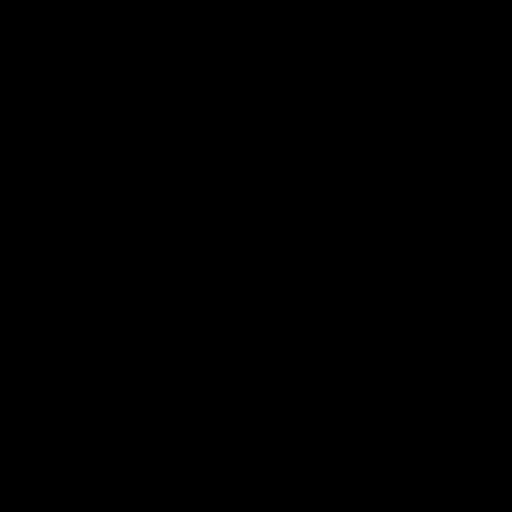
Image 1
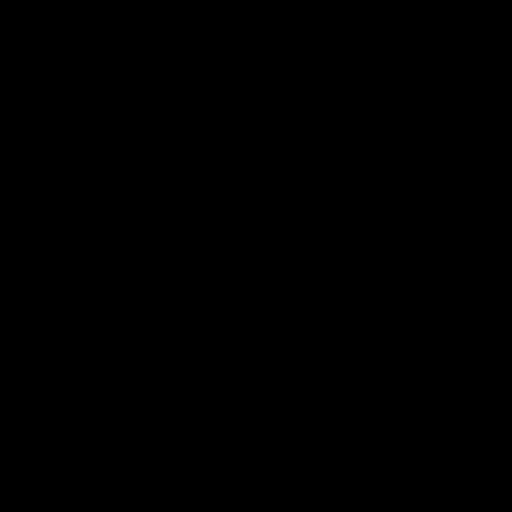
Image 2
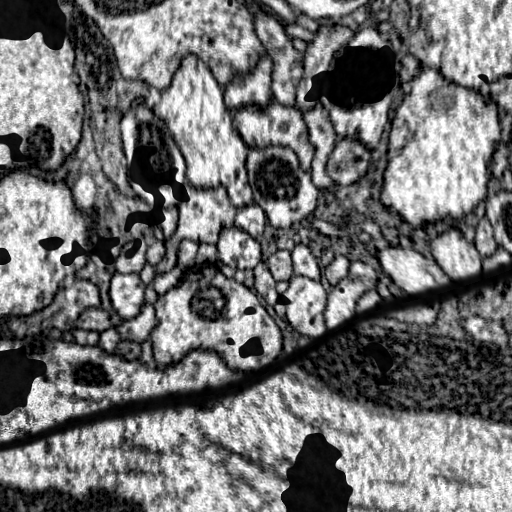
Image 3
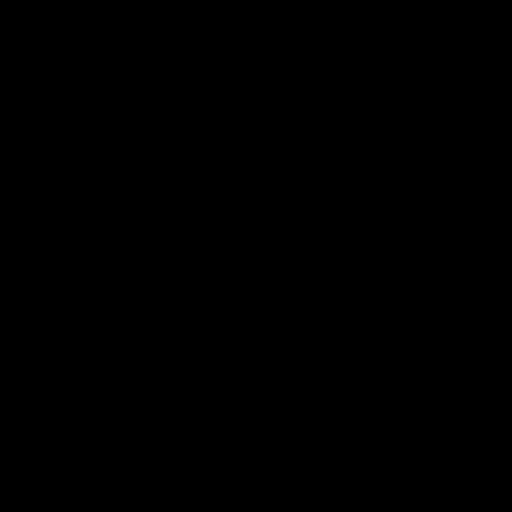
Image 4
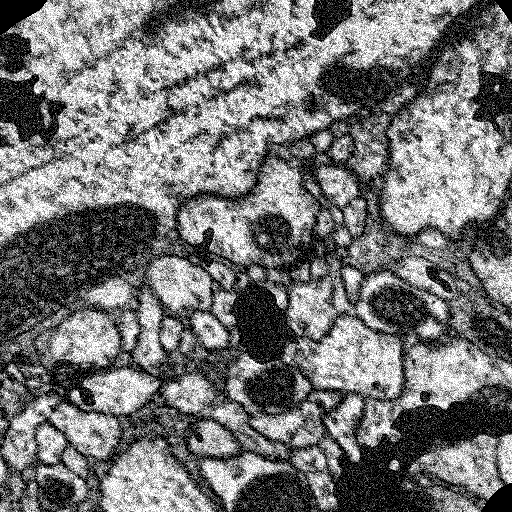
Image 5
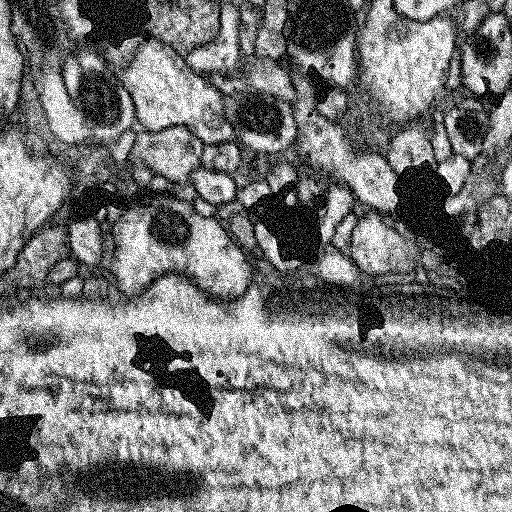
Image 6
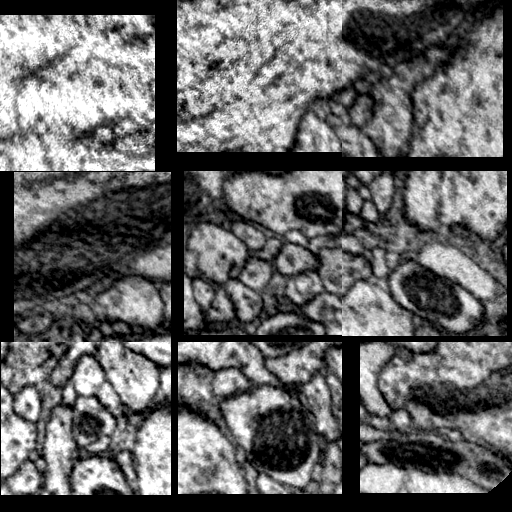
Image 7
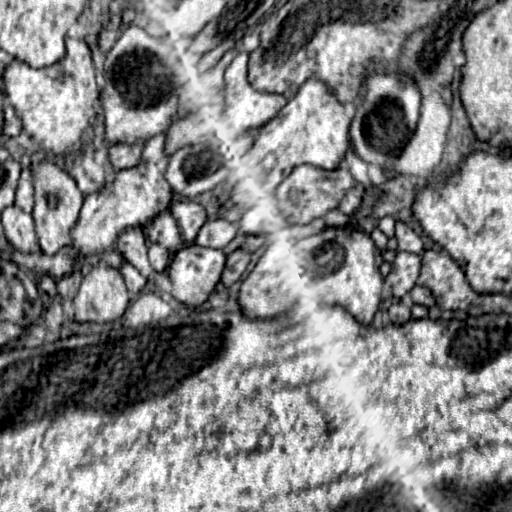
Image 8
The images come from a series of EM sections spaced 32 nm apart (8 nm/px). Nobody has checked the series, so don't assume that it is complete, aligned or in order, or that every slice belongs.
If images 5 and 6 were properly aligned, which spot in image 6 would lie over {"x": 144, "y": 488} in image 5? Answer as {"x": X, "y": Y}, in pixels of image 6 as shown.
{"x": 398, "y": 85}

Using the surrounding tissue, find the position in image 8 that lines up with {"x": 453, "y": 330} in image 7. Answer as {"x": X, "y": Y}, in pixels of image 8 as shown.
{"x": 376, "y": 84}

